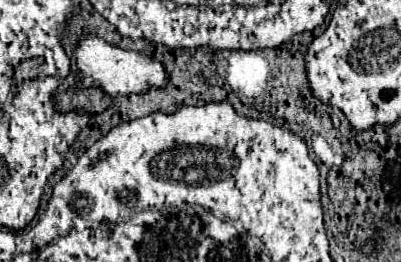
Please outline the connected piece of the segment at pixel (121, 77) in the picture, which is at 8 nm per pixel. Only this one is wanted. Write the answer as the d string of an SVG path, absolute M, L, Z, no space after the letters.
M85 37L77 49L75 49L75 59L77 59L77 67L79 67L79 75L81 75L81 83L77 83L77 87L87 87L87 85L99 85L103 87L109 95L131 95L131 93L141 93L149 87L165 87L167 75L165 69L159 61L145 57L143 53L135 53L135 51L125 51L119 47L113 47L109 43L105 43L101 37Z

